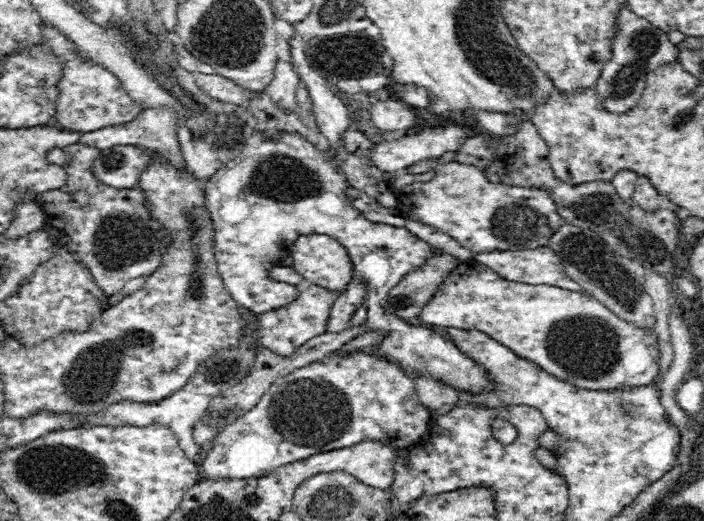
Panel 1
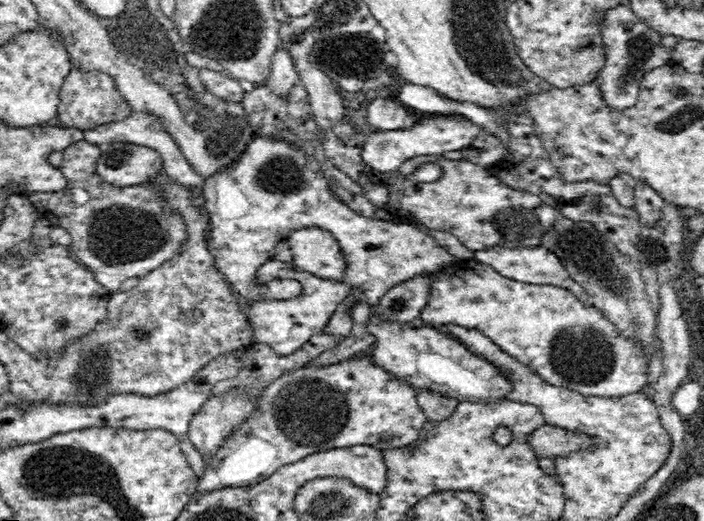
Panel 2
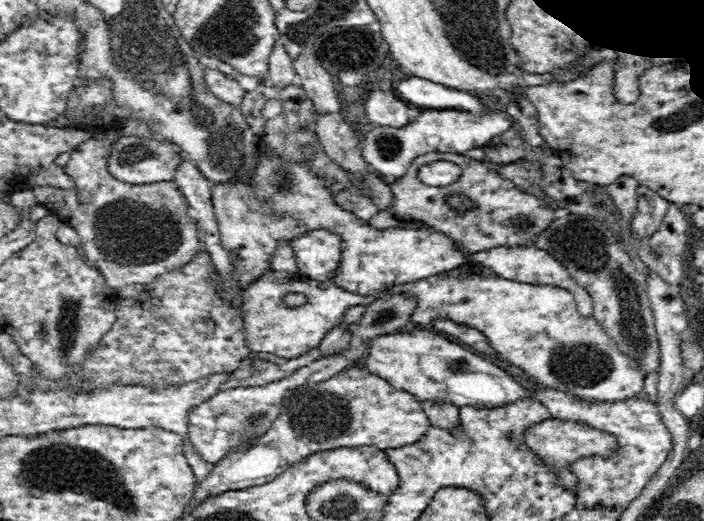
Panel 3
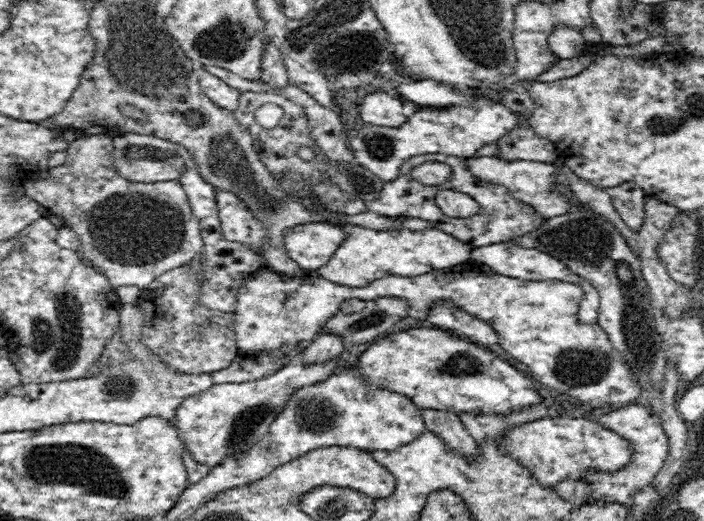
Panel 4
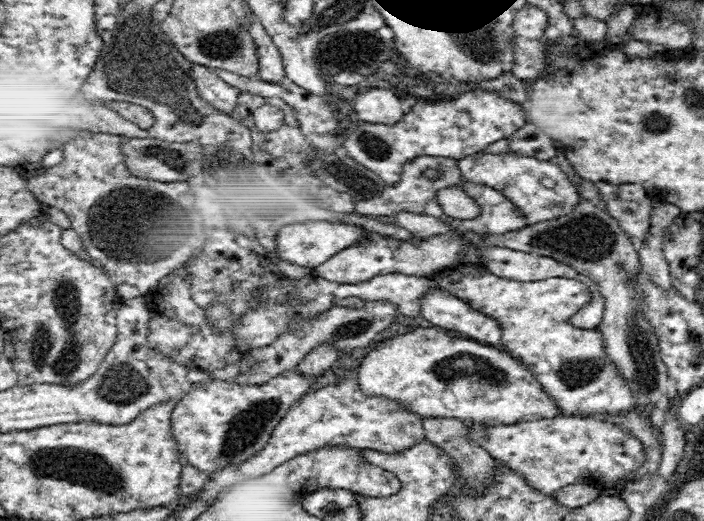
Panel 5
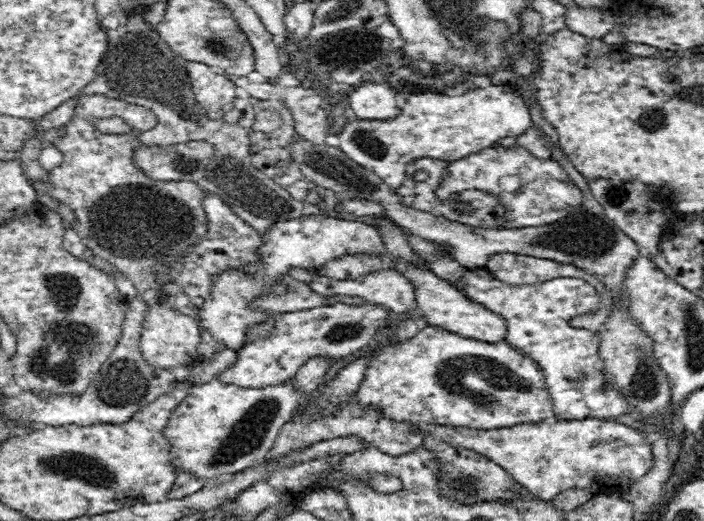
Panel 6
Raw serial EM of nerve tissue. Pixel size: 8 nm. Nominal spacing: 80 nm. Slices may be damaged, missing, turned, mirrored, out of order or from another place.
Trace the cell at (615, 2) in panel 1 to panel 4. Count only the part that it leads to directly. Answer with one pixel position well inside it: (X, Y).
(534, 22)

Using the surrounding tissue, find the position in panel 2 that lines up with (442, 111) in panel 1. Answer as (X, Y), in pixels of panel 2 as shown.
(440, 113)

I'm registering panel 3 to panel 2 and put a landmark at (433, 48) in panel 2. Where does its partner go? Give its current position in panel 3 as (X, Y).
(426, 40)

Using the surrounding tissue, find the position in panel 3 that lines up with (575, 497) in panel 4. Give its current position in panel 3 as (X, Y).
(577, 492)

